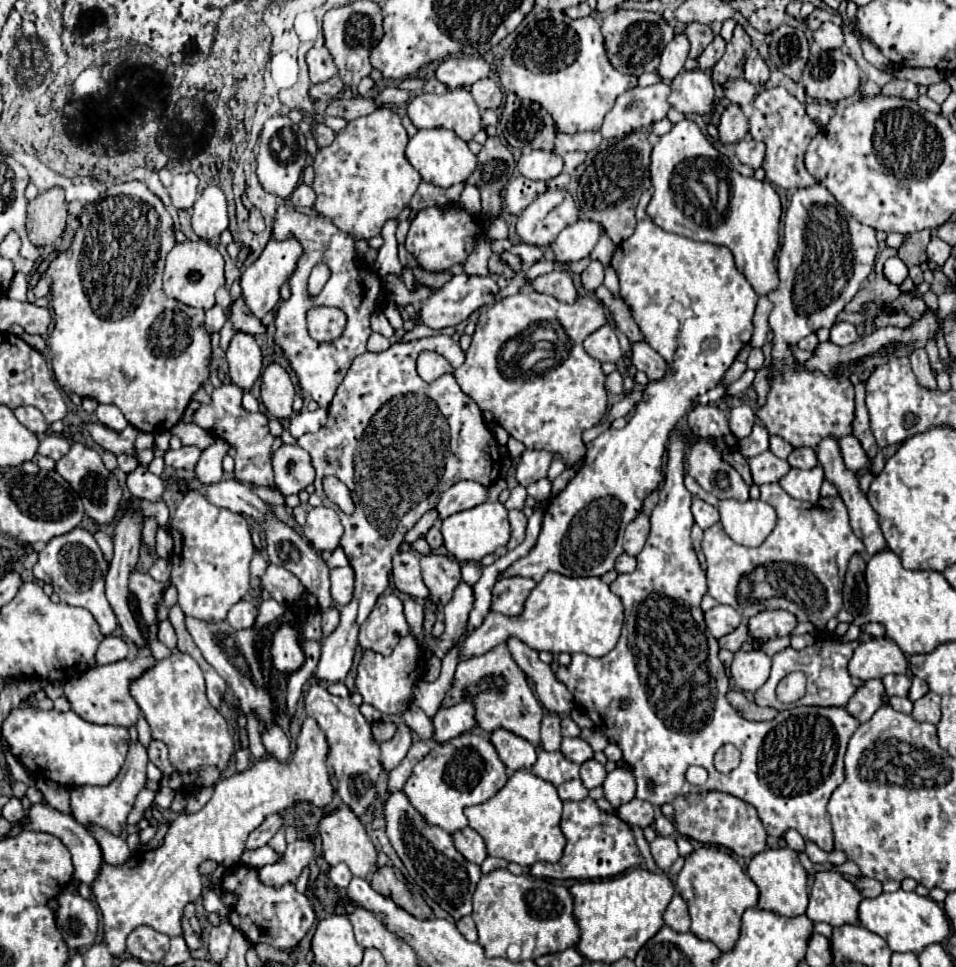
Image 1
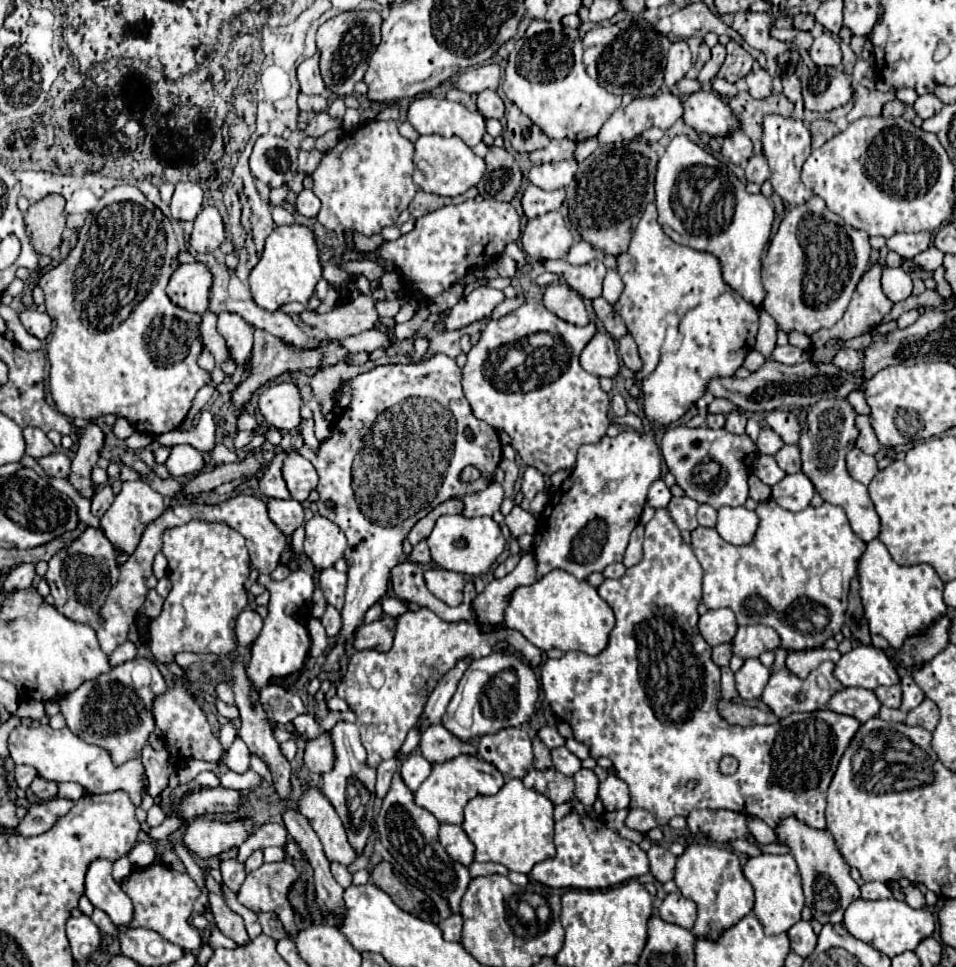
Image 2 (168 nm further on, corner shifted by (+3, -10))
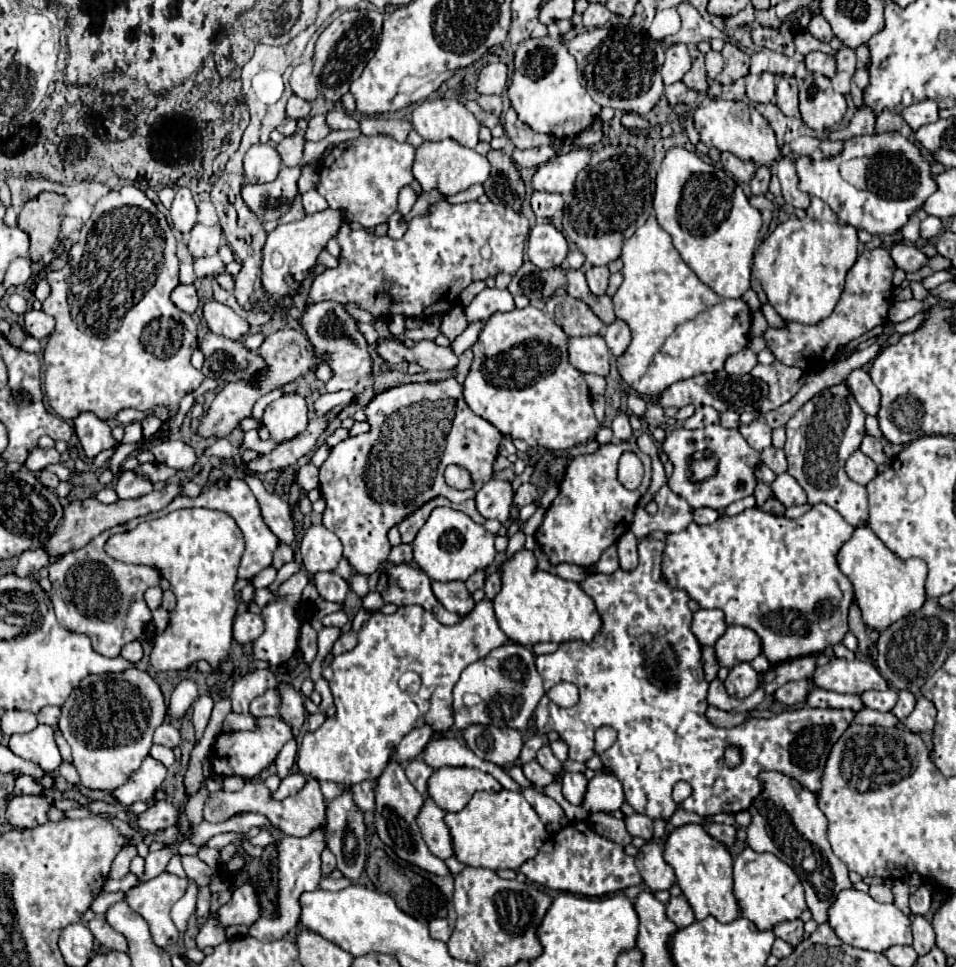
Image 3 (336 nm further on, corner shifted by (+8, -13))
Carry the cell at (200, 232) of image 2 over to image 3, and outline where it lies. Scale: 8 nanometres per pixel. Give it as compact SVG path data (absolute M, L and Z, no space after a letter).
M196 223L190 231L188 249L194 257L206 257L214 255L220 247L220 227L206 227L202 223Z

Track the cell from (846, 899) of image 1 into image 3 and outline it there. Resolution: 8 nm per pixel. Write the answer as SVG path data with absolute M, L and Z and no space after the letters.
M764 771L760 779L764 783L764 791L748 809L752 813L752 823L746 829L746 843L758 853L768 851L778 855L784 863L790 863L806 891L806 905L812 911L812 919L816 923L824 923L828 921L830 903L834 903L840 891L852 887L846 863L832 853L826 839L828 821L816 805L816 795L802 789L794 779L776 771Z

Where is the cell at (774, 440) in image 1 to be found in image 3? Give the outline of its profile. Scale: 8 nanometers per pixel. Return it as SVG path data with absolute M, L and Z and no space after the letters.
M760 417L756 421L752 421L752 425L740 425L740 433L744 435L744 439L756 449L756 451L764 451L766 447L772 445L772 429L766 425L766 421Z

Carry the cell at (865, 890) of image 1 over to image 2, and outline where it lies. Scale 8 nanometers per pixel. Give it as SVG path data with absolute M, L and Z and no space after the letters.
M867 882L861 886L861 898L865 900L879 900L879 898L893 898L893 892L883 882Z

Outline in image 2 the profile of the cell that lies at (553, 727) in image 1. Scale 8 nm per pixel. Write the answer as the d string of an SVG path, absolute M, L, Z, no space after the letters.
M537 738L533 740L533 754L535 754L535 760L533 760L533 768L535 770L549 770L549 768L553 768L551 750L547 746L543 746Z

